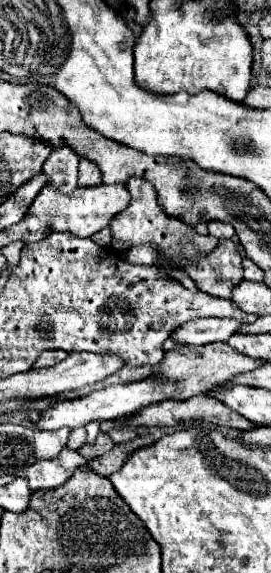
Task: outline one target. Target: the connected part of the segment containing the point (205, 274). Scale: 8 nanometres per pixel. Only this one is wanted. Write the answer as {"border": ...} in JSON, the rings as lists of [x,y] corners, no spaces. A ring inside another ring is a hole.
{"border":[[[220,241],[214,253],[210,253],[200,267],[186,267],[188,277],[196,287],[208,295],[230,299],[232,289],[244,279],[242,255],[234,241]]]}

